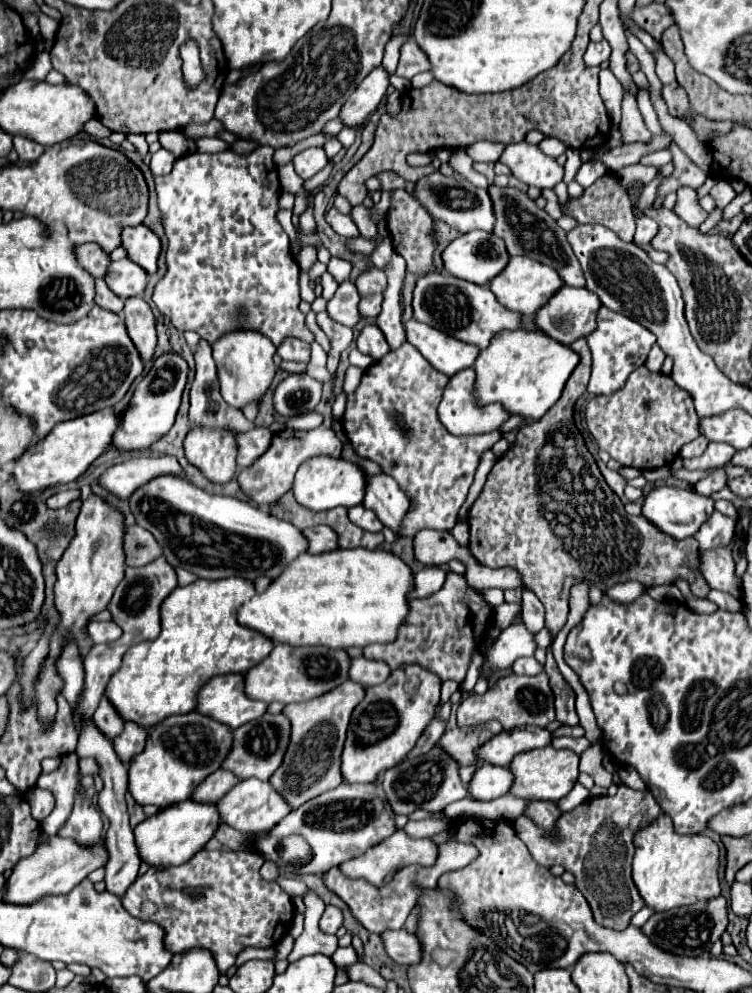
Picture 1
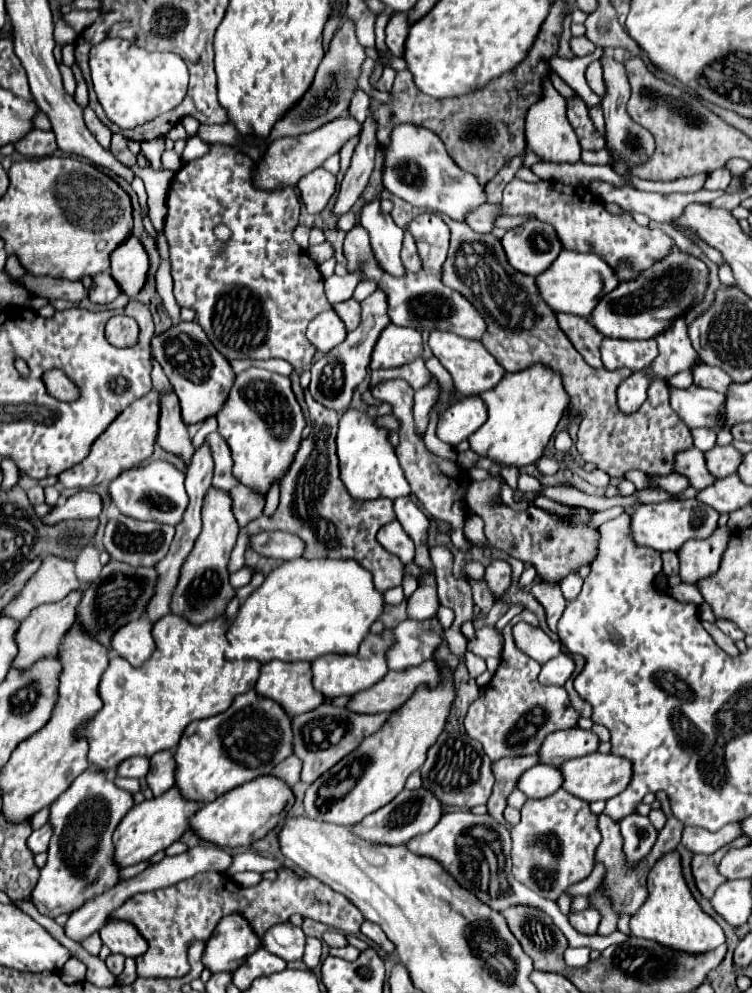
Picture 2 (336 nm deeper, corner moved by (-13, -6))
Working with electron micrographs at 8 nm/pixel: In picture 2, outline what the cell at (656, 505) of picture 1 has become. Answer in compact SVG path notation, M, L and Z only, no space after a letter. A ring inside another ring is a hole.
M683 499L639 505L639 509L633 513L631 529L639 545L653 547L657 551L679 551L679 547L689 539L707 539L717 529L717 521L719 513L713 507L701 503L699 499Z

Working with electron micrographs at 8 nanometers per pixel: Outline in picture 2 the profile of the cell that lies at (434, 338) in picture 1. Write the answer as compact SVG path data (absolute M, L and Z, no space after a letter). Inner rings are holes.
M435 329L429 335L429 347L431 347L433 355L441 361L441 365L451 373L459 395L465 395L465 397L481 395L483 391L493 389L505 375L503 367L489 355L489 351L485 349L485 345L481 341L471 341L471 339L455 335L455 333Z

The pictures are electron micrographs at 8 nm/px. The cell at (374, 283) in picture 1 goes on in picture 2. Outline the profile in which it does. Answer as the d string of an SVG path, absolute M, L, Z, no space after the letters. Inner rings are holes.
M381 289L371 293L367 299L363 299L361 309L363 309L361 325L355 331L347 333L347 339L341 345L337 345L335 349L331 349L323 357L319 357L311 367L309 391L311 391L313 399L319 401L321 405L325 405L327 409L337 411L337 413L341 413L341 411L345 411L349 407L355 387L367 375L367 365L371 361L371 351L373 351L379 335L391 323L389 315L387 315L387 295Z

